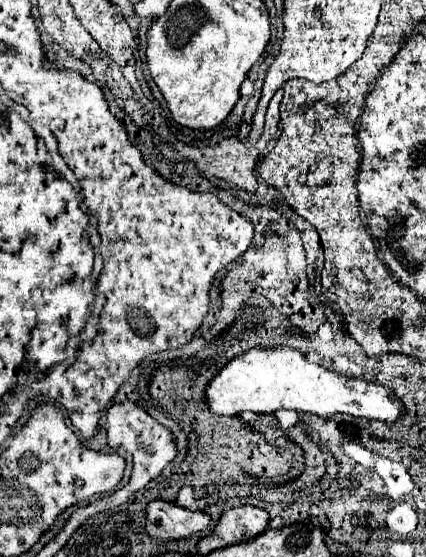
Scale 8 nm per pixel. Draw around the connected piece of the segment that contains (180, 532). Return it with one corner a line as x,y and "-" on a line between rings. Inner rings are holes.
154,500
146,508
146,532
152,538
162,538
162,540
188,538
208,528
210,522
212,522
210,514
180,508
174,502

